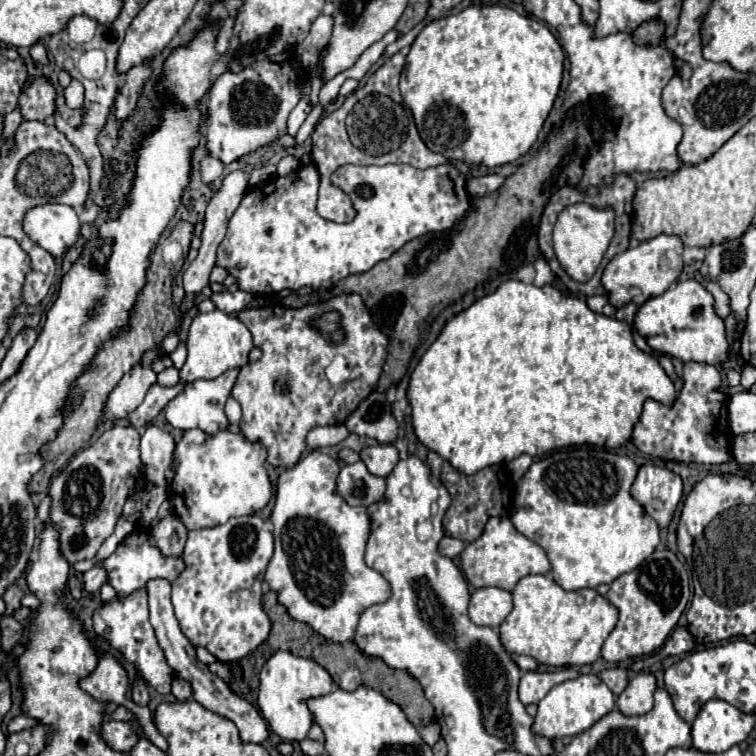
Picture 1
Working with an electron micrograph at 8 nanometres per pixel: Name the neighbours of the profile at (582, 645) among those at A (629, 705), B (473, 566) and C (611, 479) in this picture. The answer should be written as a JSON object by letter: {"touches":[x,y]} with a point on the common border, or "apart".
{"A":"apart","B":{"touches":[527,575]},"C":{"touches":[567,589]}}

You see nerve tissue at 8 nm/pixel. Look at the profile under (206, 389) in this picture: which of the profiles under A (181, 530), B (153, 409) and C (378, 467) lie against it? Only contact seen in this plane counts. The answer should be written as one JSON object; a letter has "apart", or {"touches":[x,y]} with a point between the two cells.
{"A":"apart","B":{"touches":[174,396]},"C":"apart"}

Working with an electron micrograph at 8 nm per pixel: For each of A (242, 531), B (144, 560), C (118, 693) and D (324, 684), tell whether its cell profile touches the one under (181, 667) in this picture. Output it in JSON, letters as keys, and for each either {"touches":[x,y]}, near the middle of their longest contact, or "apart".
{"A":{"touches":[177,619]},"B":{"touches":[157,578]},"C":"apart","D":{"touches":[262,717]}}

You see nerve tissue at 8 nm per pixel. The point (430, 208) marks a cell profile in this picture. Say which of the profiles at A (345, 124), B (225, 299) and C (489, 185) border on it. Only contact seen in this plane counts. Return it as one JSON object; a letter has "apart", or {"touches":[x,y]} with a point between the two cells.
{"A":{"touches":[387,163]},"B":{"touches":[247,292]},"C":{"touches":[466,187]}}

